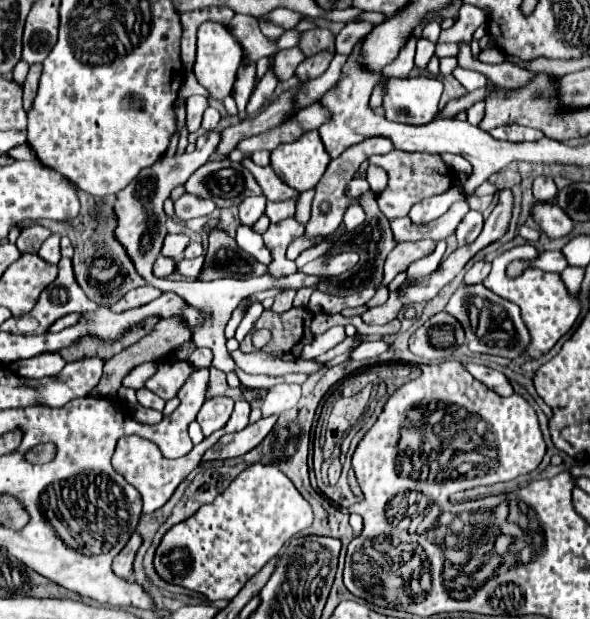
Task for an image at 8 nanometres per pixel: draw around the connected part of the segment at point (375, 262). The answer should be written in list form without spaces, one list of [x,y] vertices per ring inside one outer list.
[[[367,191],[367,193],[359,195],[357,199],[359,199],[359,205],[363,207],[363,211],[367,213],[367,219],[365,219],[363,225],[359,225],[359,227],[353,229],[351,233],[345,233],[343,239],[335,243],[335,249],[333,249],[333,251],[355,251],[355,253],[359,253],[359,263],[357,263],[351,271],[347,271],[347,273],[343,273],[343,275],[337,275],[337,277],[331,277],[331,279],[327,279],[325,283],[319,283],[317,287],[311,287],[311,289],[299,289],[297,295],[295,295],[293,305],[297,305],[297,307],[307,307],[307,303],[309,303],[309,295],[311,295],[315,289],[321,289],[321,291],[331,293],[331,291],[335,291],[335,289],[343,289],[343,291],[345,291],[345,289],[373,287],[373,289],[377,289],[377,293],[375,293],[375,297],[367,303],[367,307],[381,305],[381,303],[387,301],[389,289],[387,289],[387,285],[383,285],[383,263],[385,263],[389,251],[397,245],[397,241],[395,241],[395,237],[391,237],[391,225],[389,225],[387,217],[383,217],[383,213],[381,213],[379,207],[377,207],[375,193],[373,193],[373,191]]]

